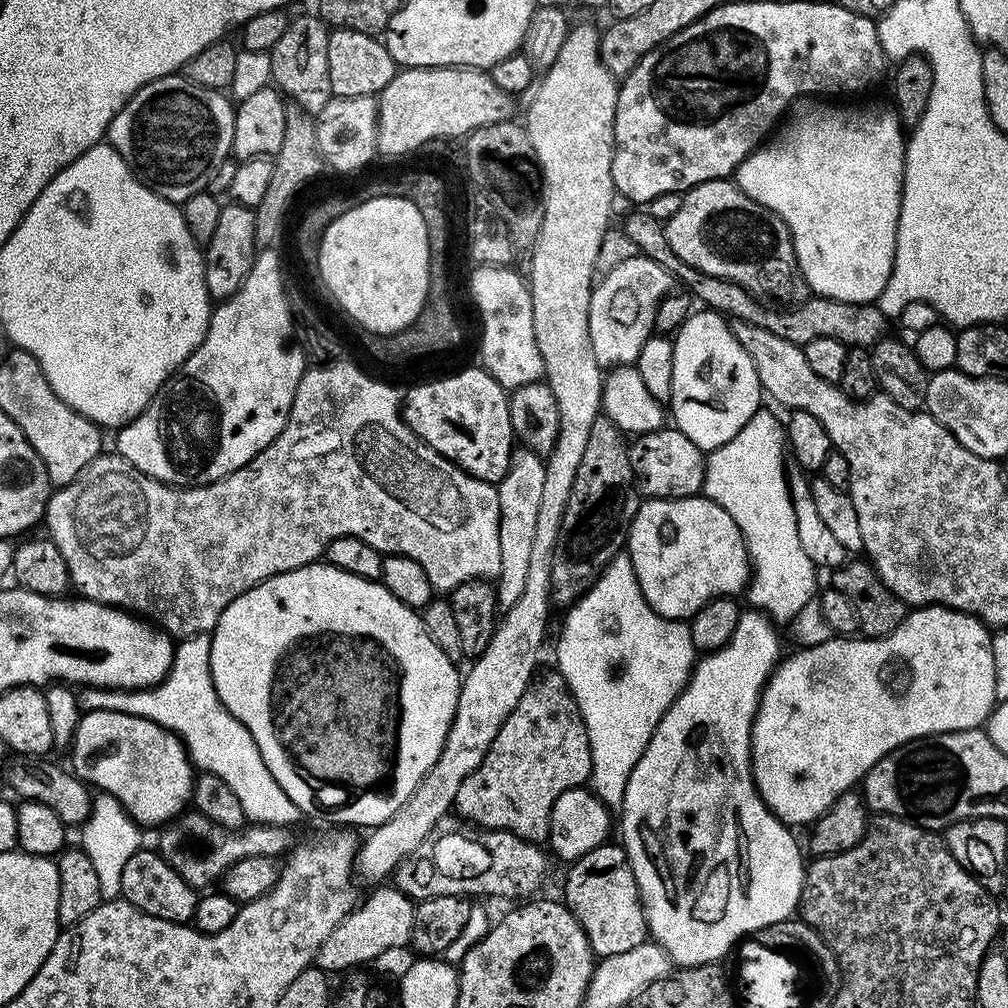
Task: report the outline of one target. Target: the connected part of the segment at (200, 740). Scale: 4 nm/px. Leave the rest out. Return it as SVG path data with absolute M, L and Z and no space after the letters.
M200 632L196 636L183 637L175 645L172 654L172 669L161 684L155 688L138 688L121 690L118 688L93 688L84 686L76 692L76 701L81 713L110 710L130 714L138 718L153 720L166 730L175 732L184 741L188 749L188 758L200 772L218 774L230 790L242 802L245 817L252 824L278 824L292 826L302 813L294 802L274 782L274 774L262 762L262 754L250 738L250 730L222 706L218 690L214 690L214 678L210 670L210 646L212 638L209 633Z

